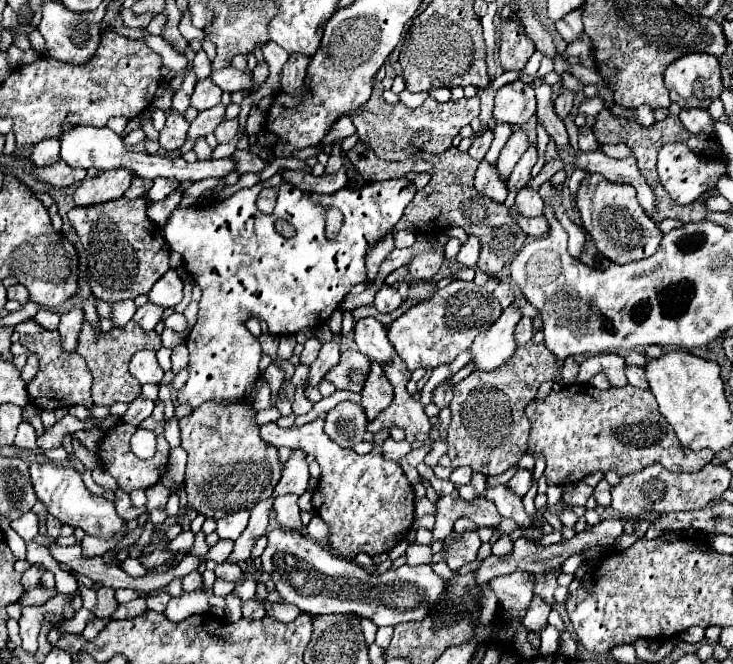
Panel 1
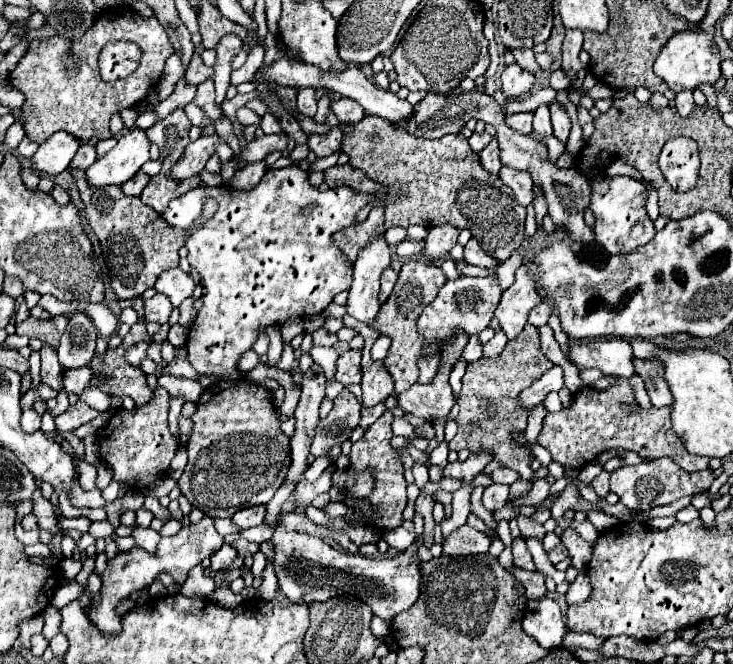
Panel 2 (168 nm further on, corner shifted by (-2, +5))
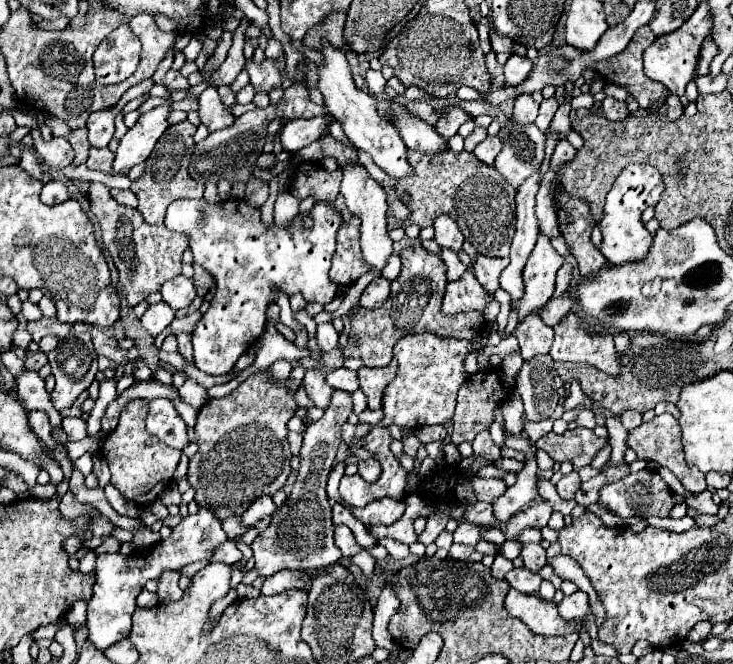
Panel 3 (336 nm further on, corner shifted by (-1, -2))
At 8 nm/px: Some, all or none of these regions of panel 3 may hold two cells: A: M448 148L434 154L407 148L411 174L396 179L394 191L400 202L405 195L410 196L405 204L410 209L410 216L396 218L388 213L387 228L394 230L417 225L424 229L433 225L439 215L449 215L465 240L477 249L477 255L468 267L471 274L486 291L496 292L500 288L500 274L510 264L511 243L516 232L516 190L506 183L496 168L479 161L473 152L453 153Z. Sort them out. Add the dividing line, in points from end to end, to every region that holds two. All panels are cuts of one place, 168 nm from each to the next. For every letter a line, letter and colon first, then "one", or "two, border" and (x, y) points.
A: two, border (477, 254), (491, 257), (508, 257)

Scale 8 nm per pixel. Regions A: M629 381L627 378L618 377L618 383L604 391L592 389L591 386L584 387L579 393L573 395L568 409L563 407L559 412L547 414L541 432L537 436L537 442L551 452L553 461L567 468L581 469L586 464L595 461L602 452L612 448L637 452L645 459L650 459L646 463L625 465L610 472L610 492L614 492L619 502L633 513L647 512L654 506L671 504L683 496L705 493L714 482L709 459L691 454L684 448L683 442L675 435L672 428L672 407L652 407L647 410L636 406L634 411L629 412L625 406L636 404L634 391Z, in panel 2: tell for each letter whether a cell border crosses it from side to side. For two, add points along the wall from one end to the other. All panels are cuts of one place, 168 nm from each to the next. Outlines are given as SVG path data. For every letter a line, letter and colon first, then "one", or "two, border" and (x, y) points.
A: two, border (650, 459), (666, 456), (687, 472), (698, 471), (708, 467)

